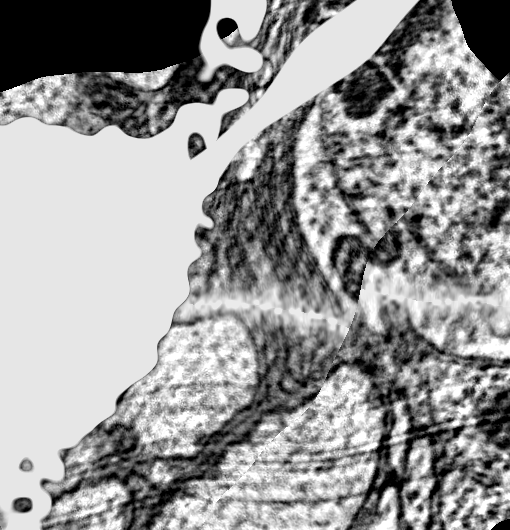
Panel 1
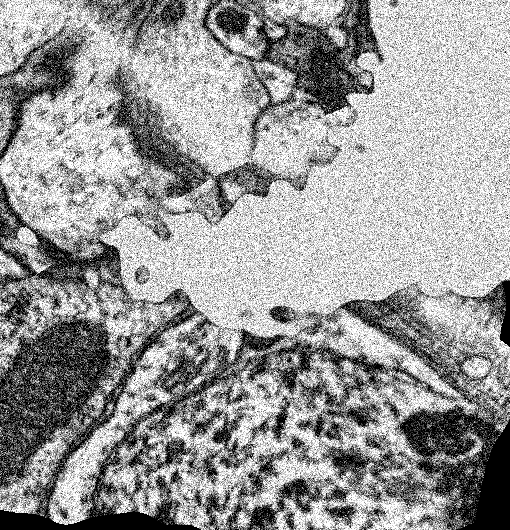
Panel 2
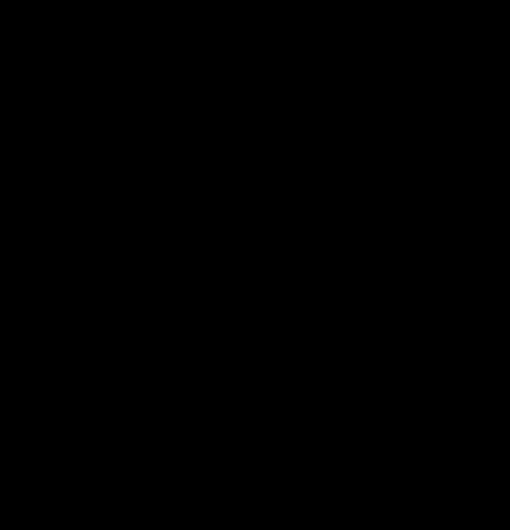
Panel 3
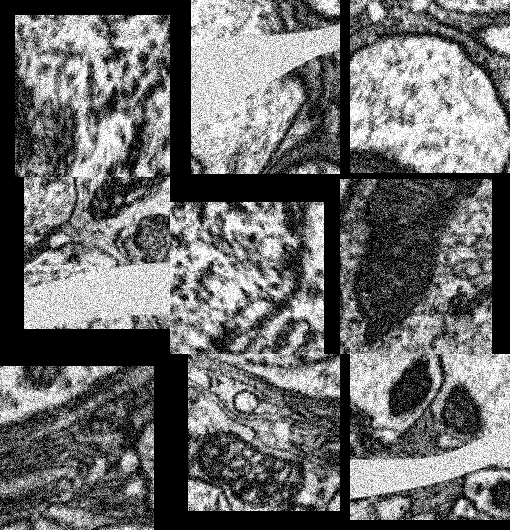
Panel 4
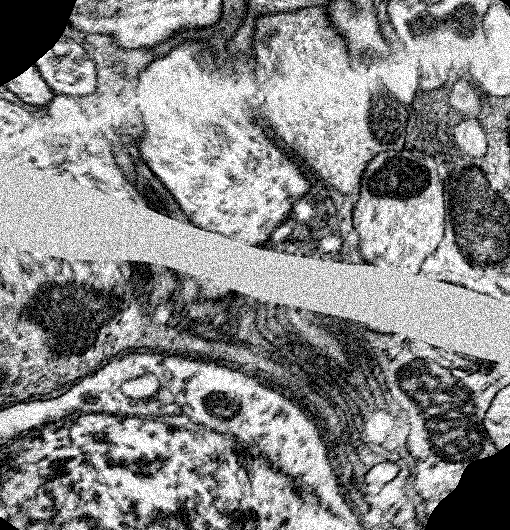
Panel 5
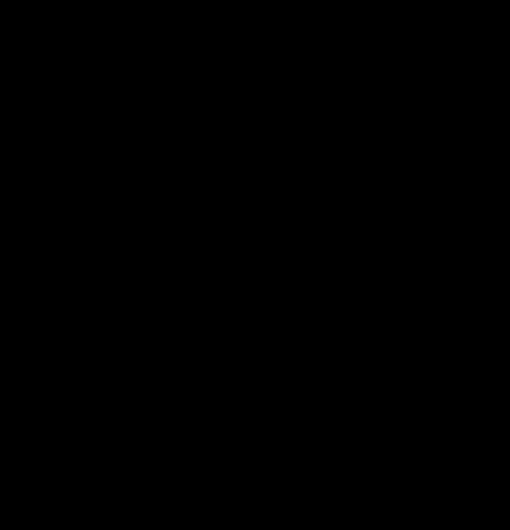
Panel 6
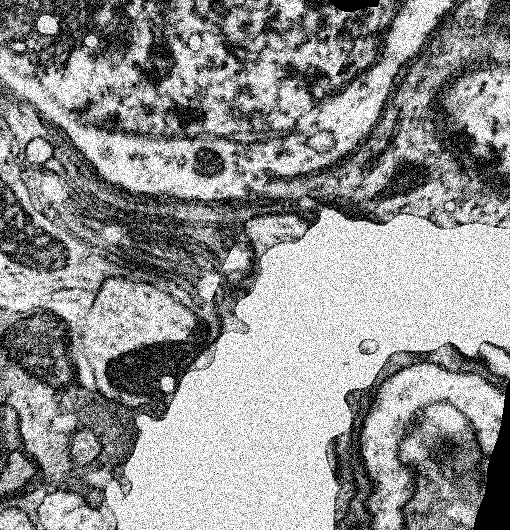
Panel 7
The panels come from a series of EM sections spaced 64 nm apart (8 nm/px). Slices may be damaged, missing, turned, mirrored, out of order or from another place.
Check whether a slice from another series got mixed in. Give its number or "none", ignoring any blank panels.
none

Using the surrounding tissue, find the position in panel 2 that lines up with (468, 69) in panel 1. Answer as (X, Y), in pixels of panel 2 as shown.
(385, 524)

